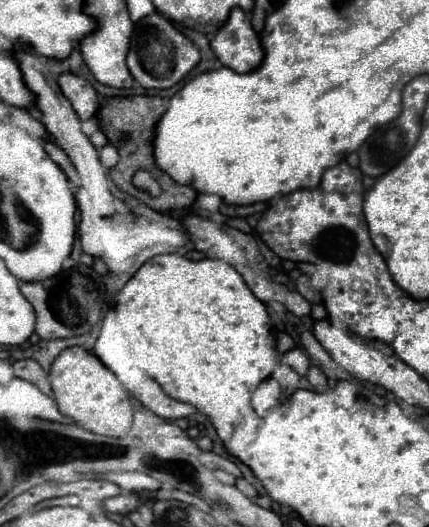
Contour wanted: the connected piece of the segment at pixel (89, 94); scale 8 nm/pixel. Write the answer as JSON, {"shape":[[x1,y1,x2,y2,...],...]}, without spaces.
{"shape":[[63,72,57,84,81,120,93,118,93,112,97,108,97,92,85,78,73,72]]}

